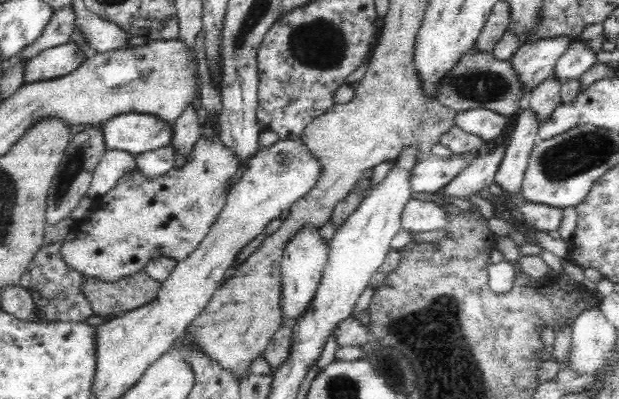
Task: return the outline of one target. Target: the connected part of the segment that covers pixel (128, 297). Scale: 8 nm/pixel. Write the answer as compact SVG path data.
M139 270L115 282L86 278L81 282L81 294L89 301L95 315L118 316L149 304L157 298L161 287L161 282L151 278L144 270Z

